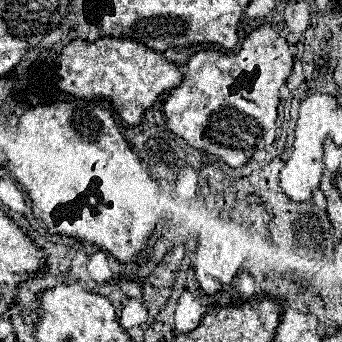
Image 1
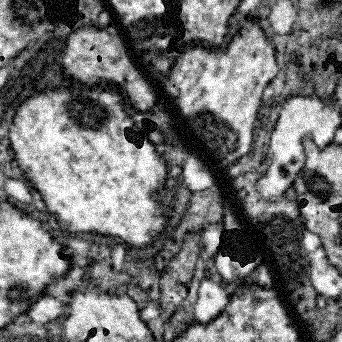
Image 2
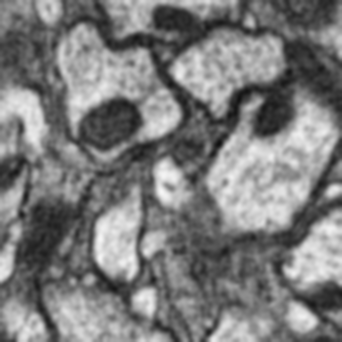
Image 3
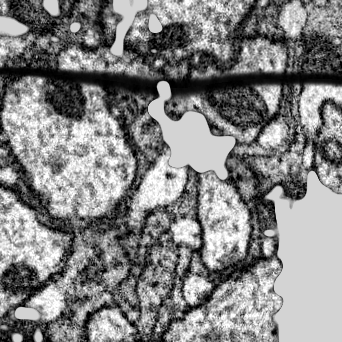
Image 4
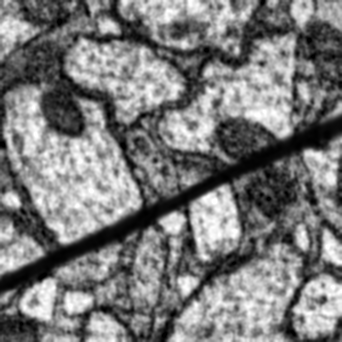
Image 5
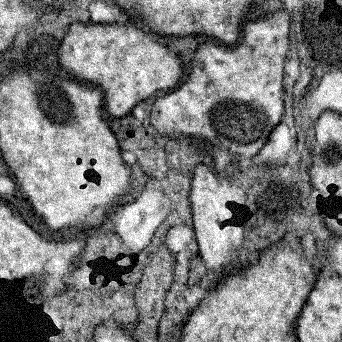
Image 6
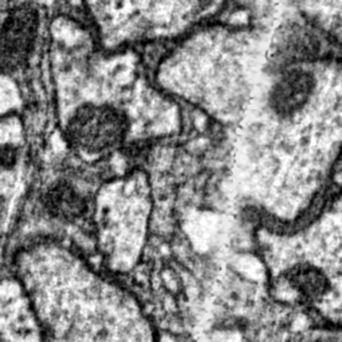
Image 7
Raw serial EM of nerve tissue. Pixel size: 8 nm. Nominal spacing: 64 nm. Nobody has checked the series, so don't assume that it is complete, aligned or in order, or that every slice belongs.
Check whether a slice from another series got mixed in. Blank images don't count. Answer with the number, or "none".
none

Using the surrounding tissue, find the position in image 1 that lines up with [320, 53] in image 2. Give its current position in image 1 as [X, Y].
[339, 48]

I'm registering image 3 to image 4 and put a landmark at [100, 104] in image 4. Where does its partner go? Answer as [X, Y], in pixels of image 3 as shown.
[242, 122]

